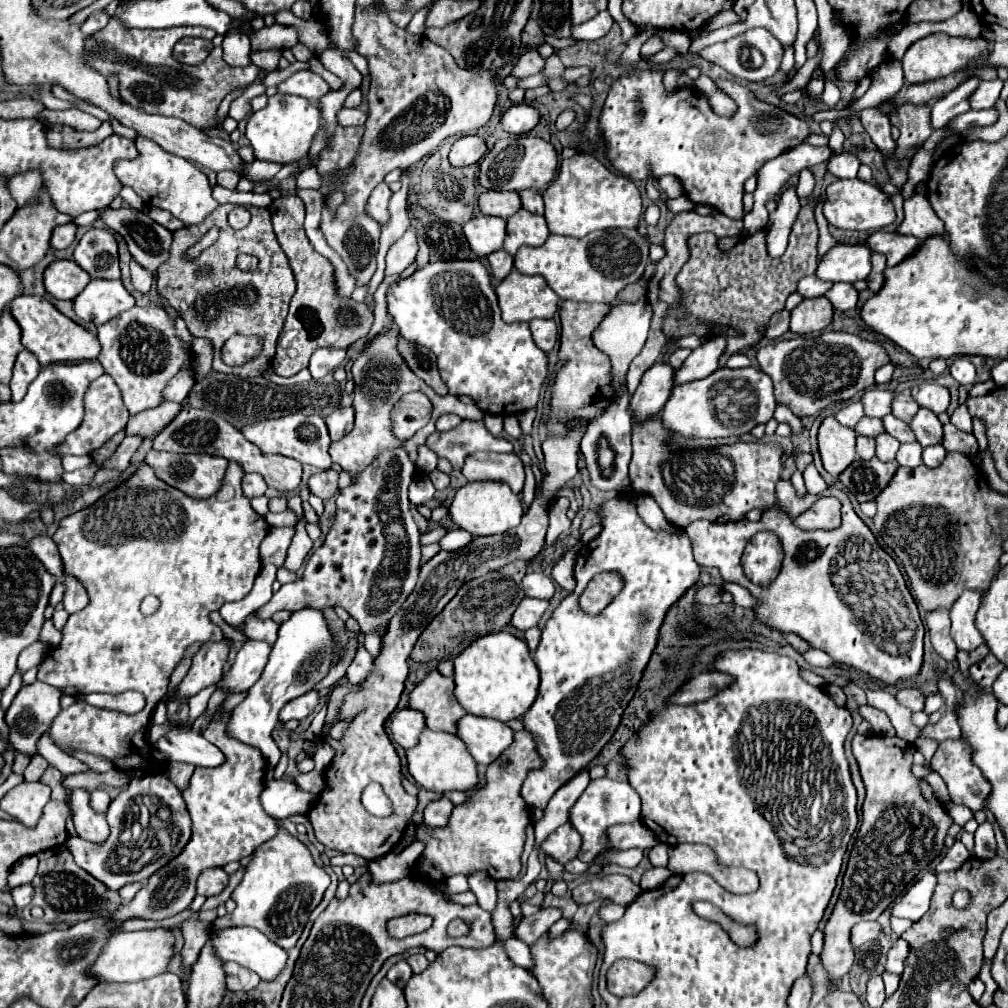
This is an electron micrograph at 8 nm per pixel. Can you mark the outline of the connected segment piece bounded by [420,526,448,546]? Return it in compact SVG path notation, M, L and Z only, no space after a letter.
M444 526L434 528L426 534L421 535L420 544L424 546L438 542L442 537L444 537L444 535L446 535L447 532L448 529Z

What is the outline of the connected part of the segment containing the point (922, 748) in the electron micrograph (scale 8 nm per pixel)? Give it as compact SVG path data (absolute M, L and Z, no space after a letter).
M918 739L914 745L926 757L926 765L928 765L930 759L932 759L932 755L934 755L934 751L936 751L936 747L938 747L938 743L932 741L932 739Z

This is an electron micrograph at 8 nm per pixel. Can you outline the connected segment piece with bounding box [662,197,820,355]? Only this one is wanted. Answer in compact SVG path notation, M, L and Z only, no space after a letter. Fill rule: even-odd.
M814 197L804 207L800 207L800 213L790 231L788 249L778 259L770 257L766 251L766 229L760 229L748 237L740 237L740 241L730 251L722 251L718 247L718 237L714 233L698 233L688 237L690 259L676 275L680 303L678 307L668 307L662 323L662 333L670 339L696 335L702 339L702 343L712 337L724 337L726 355L756 347L766 333L770 317L782 311L786 297L796 291L796 283L816 271L818 227L814 209L818 201L820 197ZM716 327L736 329L738 335L722 335L716 331Z

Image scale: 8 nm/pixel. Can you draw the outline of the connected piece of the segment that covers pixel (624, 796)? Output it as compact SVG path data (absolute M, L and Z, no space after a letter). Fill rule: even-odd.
M608 777L592 779L586 791L580 795L580 799L572 805L568 821L570 825L580 833L582 845L578 859L592 863L592 855L602 853L610 843L606 837L606 829L620 823L634 823L640 819L640 797L626 781L614 781Z

